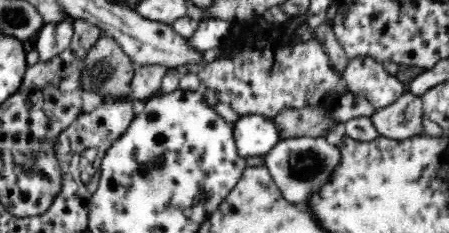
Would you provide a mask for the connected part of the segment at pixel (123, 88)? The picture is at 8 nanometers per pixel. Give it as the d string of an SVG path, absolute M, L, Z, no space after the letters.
M110 35L100 37L83 59L81 85L104 100L129 99L129 83L134 75L129 56Z

